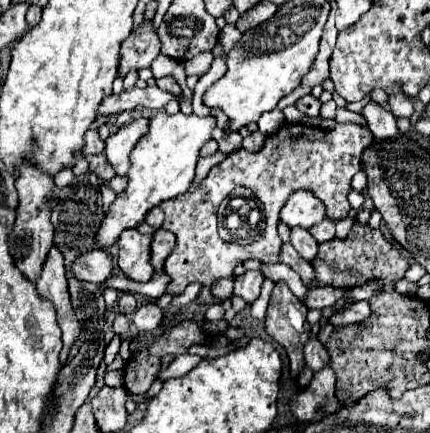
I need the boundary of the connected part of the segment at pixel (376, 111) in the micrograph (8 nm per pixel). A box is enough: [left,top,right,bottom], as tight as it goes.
[360,101,398,135]

